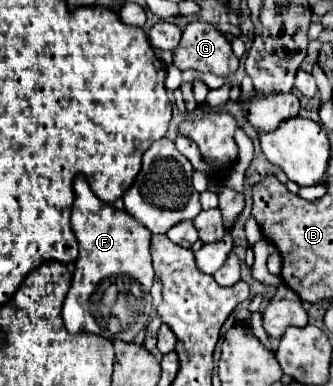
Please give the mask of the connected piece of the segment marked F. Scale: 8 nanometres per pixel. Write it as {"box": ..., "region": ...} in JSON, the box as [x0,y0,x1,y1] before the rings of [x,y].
{"box":[62,175,154,341],"region":[[[78,175],[74,179],[74,205],[72,205],[72,231],[78,239],[80,253],[76,259],[76,269],[72,275],[70,291],[66,293],[64,305],[62,305],[62,319],[64,327],[70,333],[96,333],[110,341],[122,339],[132,341],[136,333],[140,333],[150,319],[152,313],[152,297],[150,287],[154,283],[154,271],[152,271],[152,259],[150,259],[150,231],[142,227],[136,219],[130,219],[126,211],[118,211],[116,207],[102,203],[92,189],[88,187],[88,181],[84,175]]]}

